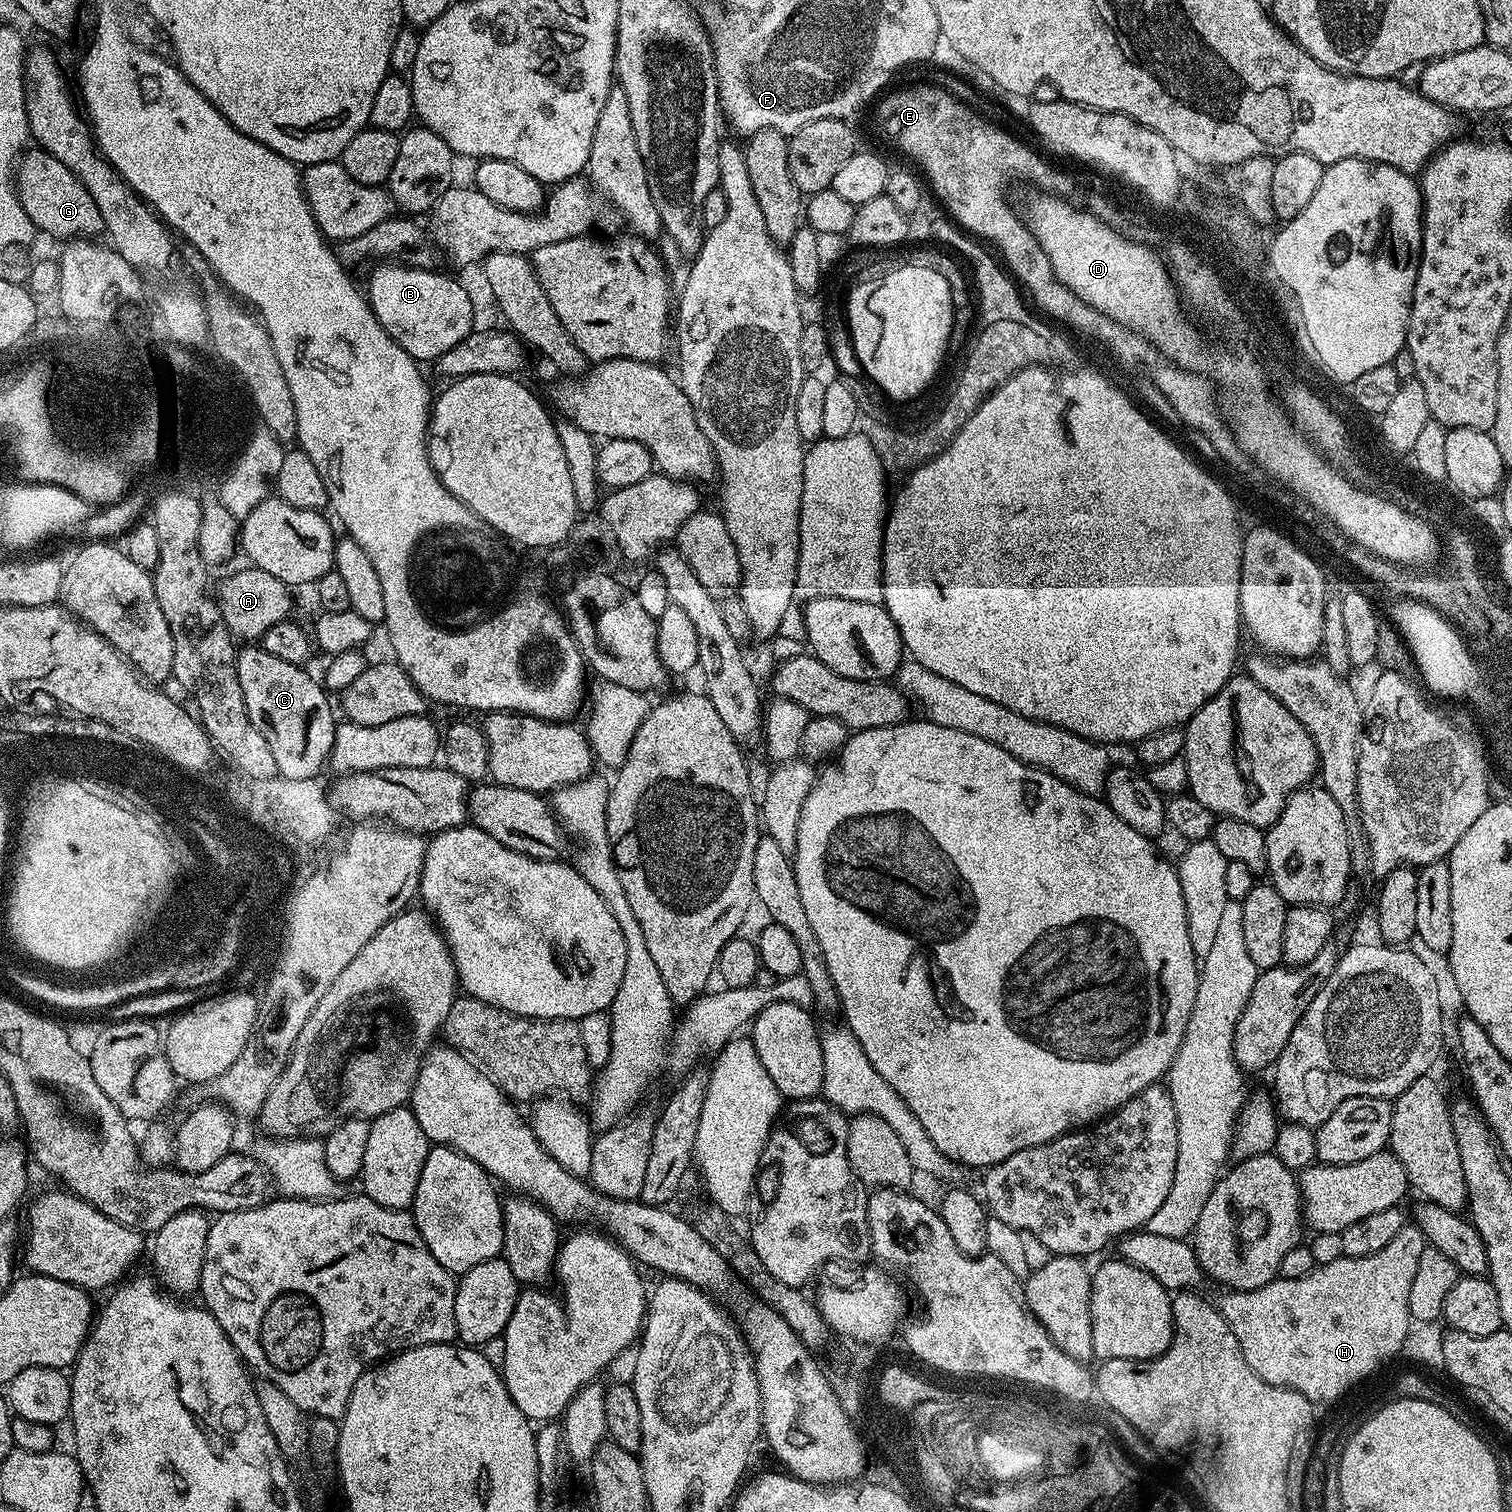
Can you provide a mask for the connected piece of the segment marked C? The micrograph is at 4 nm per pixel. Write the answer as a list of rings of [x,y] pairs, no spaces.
[[[244,646],[236,654],[236,673],[238,686],[242,686],[242,694],[246,702],[246,714],[250,714],[250,722],[266,738],[266,746],[274,753],[274,766],[277,773],[285,780],[308,780],[319,777],[320,771],[329,763],[338,717],[332,713],[329,693],[323,683],[316,680],[299,664],[282,662],[282,658],[274,658],[274,654],[266,654],[259,646]]]

